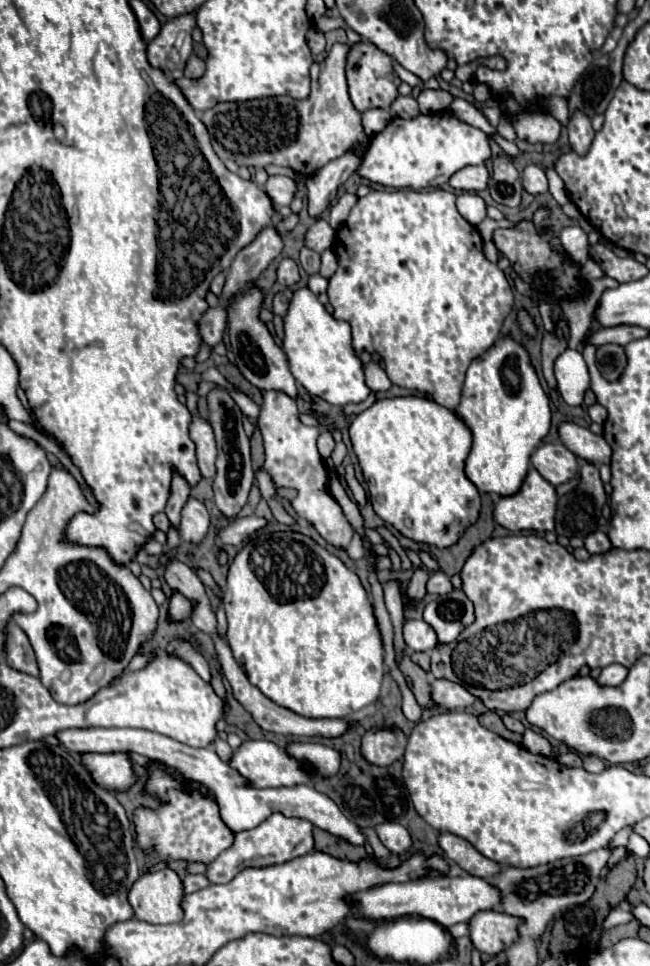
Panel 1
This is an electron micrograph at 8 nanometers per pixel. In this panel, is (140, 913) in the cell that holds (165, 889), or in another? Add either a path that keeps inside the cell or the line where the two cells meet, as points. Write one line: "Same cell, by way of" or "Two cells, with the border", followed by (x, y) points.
Same cell, by way of (152, 893)

